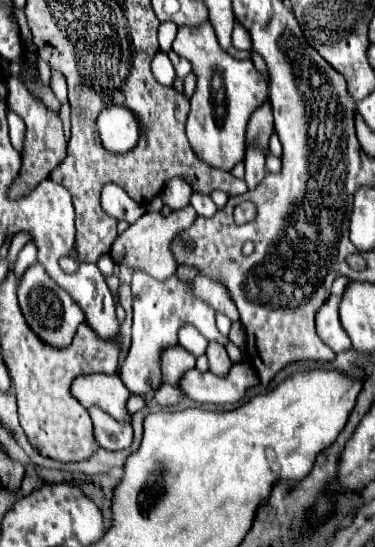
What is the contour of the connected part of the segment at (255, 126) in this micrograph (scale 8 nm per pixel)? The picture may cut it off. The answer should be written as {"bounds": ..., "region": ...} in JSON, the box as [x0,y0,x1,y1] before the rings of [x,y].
{"bounds":[248,100,274,150],"region":[[[266,100],[250,118],[248,122],[248,144],[254,142],[258,138],[260,146],[264,150],[268,150],[268,138],[274,130],[274,124],[272,124],[272,108],[270,108],[270,102]]]}

